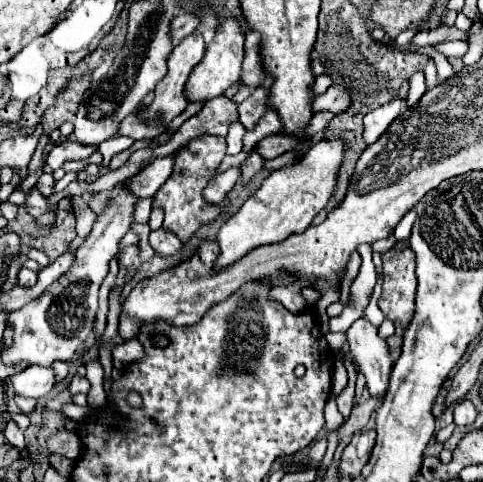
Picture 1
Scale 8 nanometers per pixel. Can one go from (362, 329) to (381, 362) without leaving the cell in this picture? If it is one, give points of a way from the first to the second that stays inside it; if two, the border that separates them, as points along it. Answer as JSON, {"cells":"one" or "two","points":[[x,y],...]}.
{"cells":"one","points":[[371,346]]}

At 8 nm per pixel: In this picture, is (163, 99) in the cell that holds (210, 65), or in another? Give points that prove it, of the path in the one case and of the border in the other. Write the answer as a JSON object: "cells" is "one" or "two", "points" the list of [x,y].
{"cells":"two","points":[[189,102],[186,95],[186,83],[190,78],[192,69],[204,58],[205,48]]}

